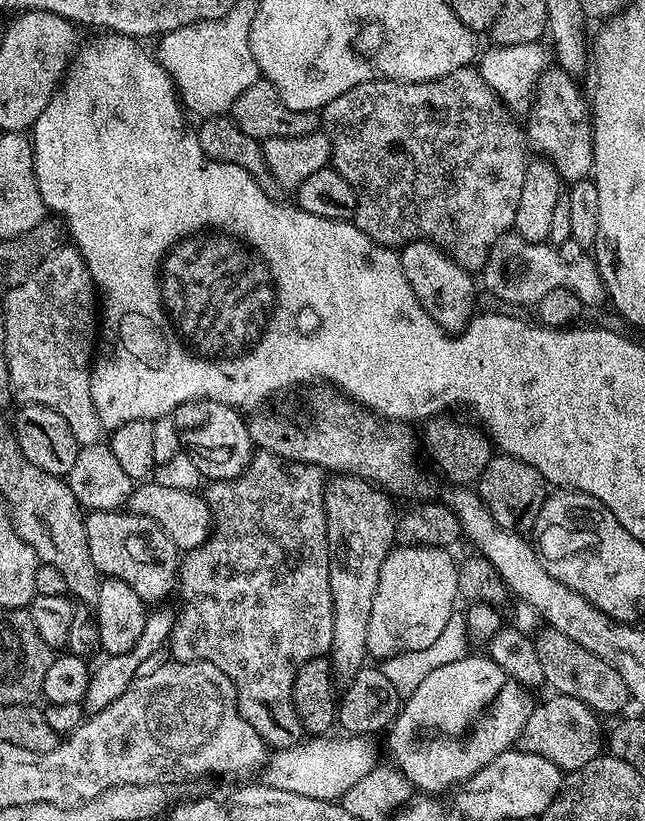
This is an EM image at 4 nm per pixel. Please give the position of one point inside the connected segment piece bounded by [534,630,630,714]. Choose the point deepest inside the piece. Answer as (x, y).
(570, 670)

